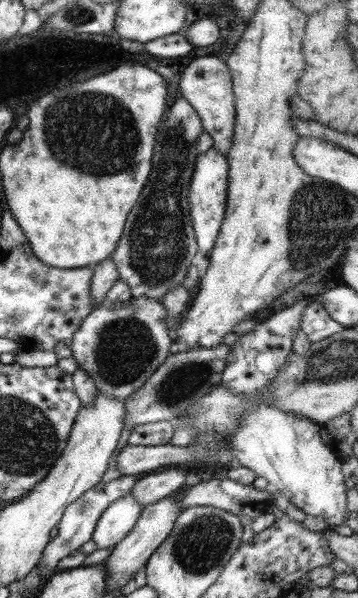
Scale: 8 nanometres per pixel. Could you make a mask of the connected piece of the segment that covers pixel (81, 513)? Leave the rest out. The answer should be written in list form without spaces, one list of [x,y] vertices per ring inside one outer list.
[[[148,473],[120,475],[120,477],[107,483],[100,481],[97,485],[93,486],[93,488],[83,492],[79,498],[75,498],[73,502],[70,502],[65,507],[65,510],[62,512],[61,520],[59,520],[56,526],[57,534],[45,544],[45,548],[43,548],[43,552],[41,552],[41,558],[37,560],[38,564],[35,566],[35,569],[38,570],[38,574],[40,574],[41,580],[45,581],[56,573],[55,568],[61,557],[65,557],[71,551],[79,549],[84,542],[87,542],[87,540],[91,538],[95,522],[97,522],[97,519],[101,516],[101,512],[103,512],[113,500],[117,500],[117,498],[121,498],[121,496],[125,496],[127,492],[130,492],[133,484],[146,474]]]

